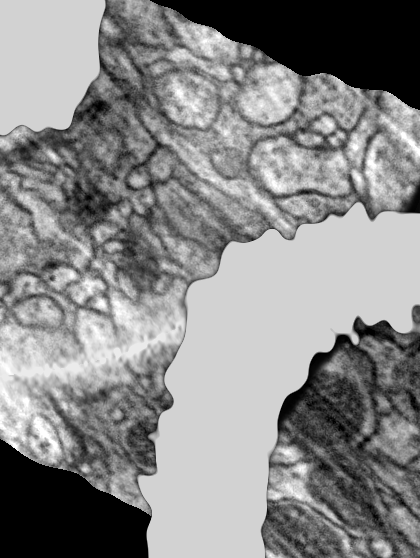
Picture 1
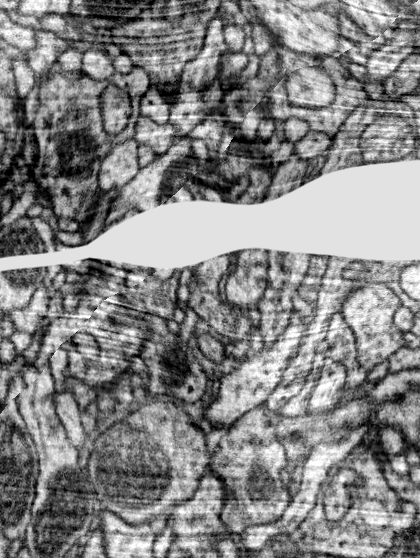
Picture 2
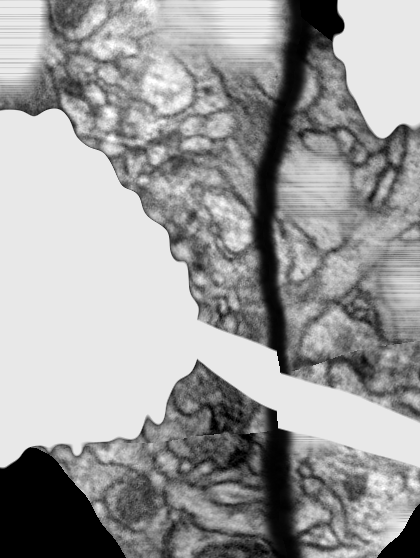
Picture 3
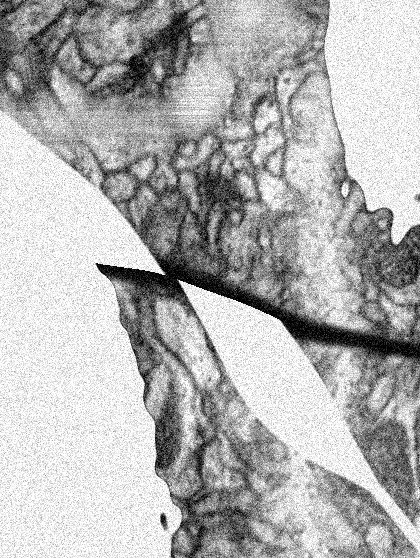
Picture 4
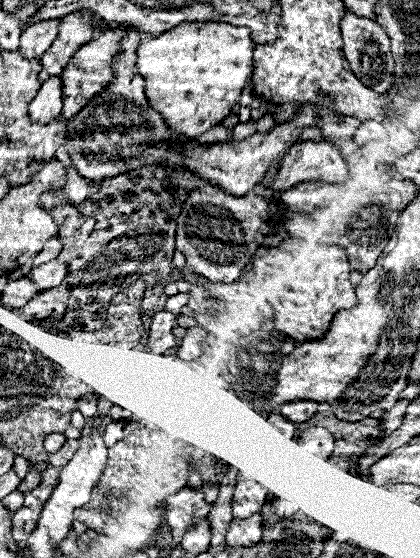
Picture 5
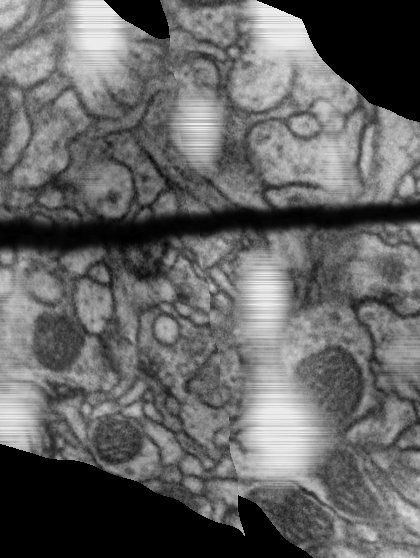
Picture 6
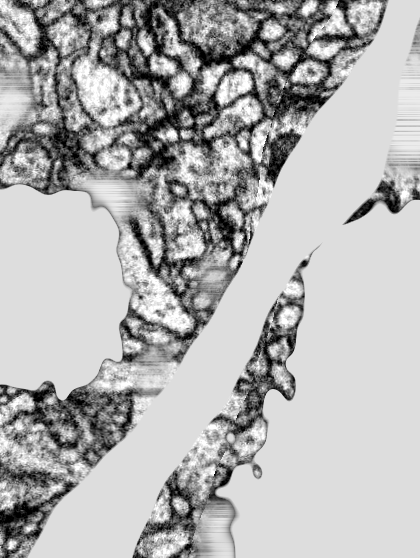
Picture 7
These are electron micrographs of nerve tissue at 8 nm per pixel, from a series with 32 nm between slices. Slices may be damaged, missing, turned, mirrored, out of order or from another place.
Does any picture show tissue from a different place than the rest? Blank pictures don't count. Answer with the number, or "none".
5

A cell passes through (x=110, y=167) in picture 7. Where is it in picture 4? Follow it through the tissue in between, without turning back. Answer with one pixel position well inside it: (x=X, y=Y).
(x=117, y=187)

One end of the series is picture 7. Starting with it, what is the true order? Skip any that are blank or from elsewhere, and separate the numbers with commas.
7, 3, 6, 2, 1, 4

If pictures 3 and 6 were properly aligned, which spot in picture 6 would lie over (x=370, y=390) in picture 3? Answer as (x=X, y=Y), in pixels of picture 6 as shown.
(x=403, y=314)

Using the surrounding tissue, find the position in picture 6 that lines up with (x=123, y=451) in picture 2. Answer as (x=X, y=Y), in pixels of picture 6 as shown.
(x=308, y=392)

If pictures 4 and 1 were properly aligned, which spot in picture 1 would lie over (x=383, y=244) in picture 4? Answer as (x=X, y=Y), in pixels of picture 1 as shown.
(x=137, y=424)

